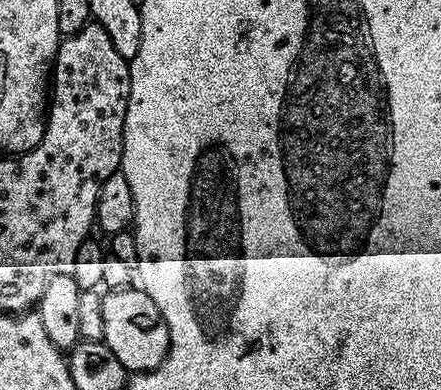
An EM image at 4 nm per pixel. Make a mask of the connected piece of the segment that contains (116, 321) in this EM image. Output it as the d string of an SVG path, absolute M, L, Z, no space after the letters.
M111 288L103 294L101 312L105 319L103 341L128 372L156 370L171 347L169 328L153 300L142 288Z

